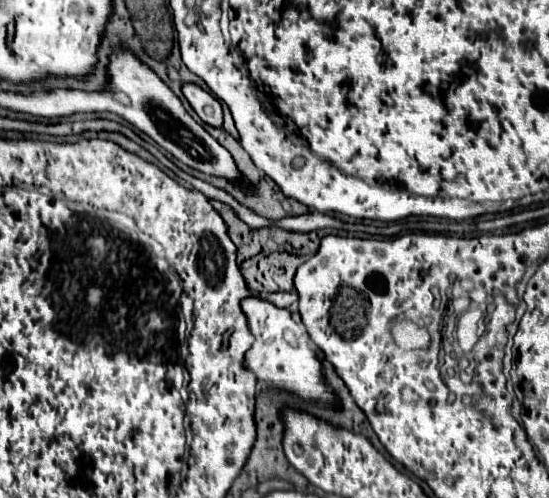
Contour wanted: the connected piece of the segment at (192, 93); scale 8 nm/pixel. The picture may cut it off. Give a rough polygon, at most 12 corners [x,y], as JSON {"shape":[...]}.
{"shape":[[187,83],[183,95],[211,127],[223,127],[221,103]]}

